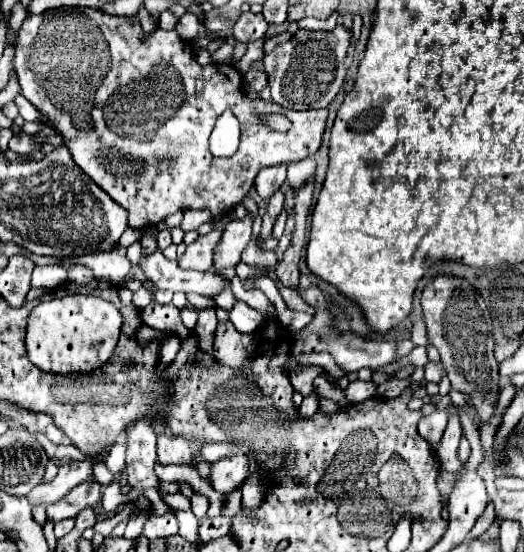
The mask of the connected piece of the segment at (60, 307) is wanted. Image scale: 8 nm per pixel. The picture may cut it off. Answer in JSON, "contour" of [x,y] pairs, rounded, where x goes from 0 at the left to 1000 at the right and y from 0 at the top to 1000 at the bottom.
{"contour":[[[124,534],[74,549],[53,574],[50,632],[74,668],[101,676],[177,672],[216,643],[235,574],[223,556],[177,534]]]}

